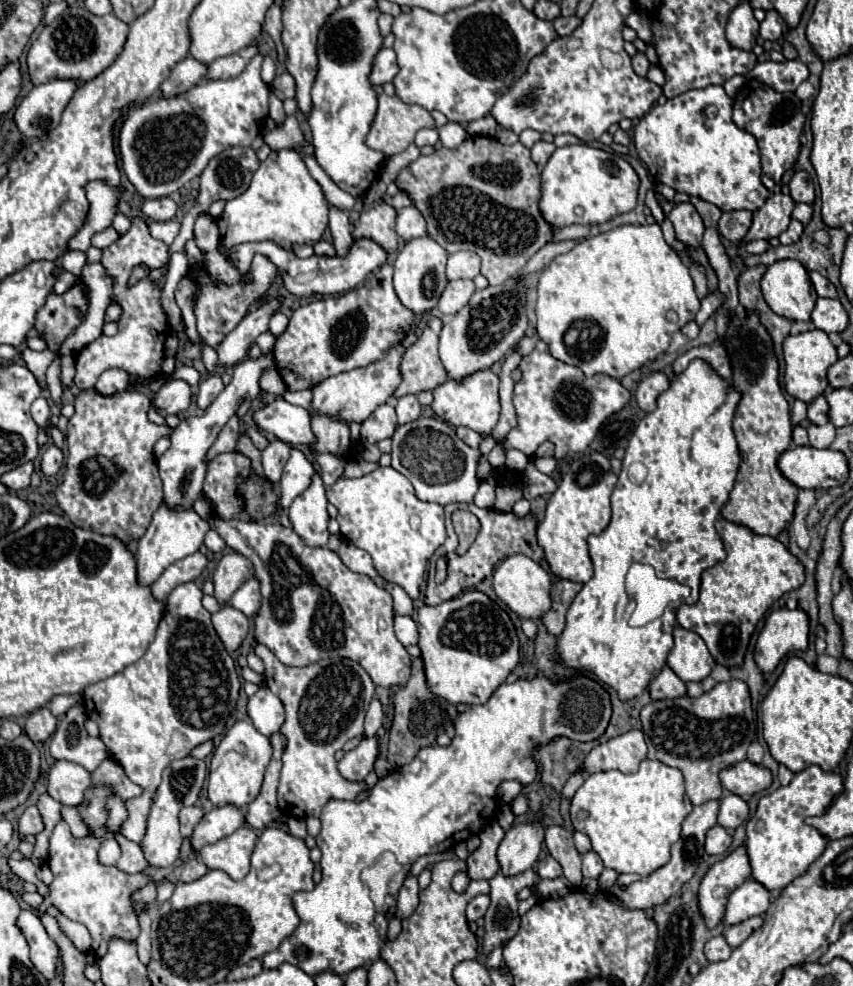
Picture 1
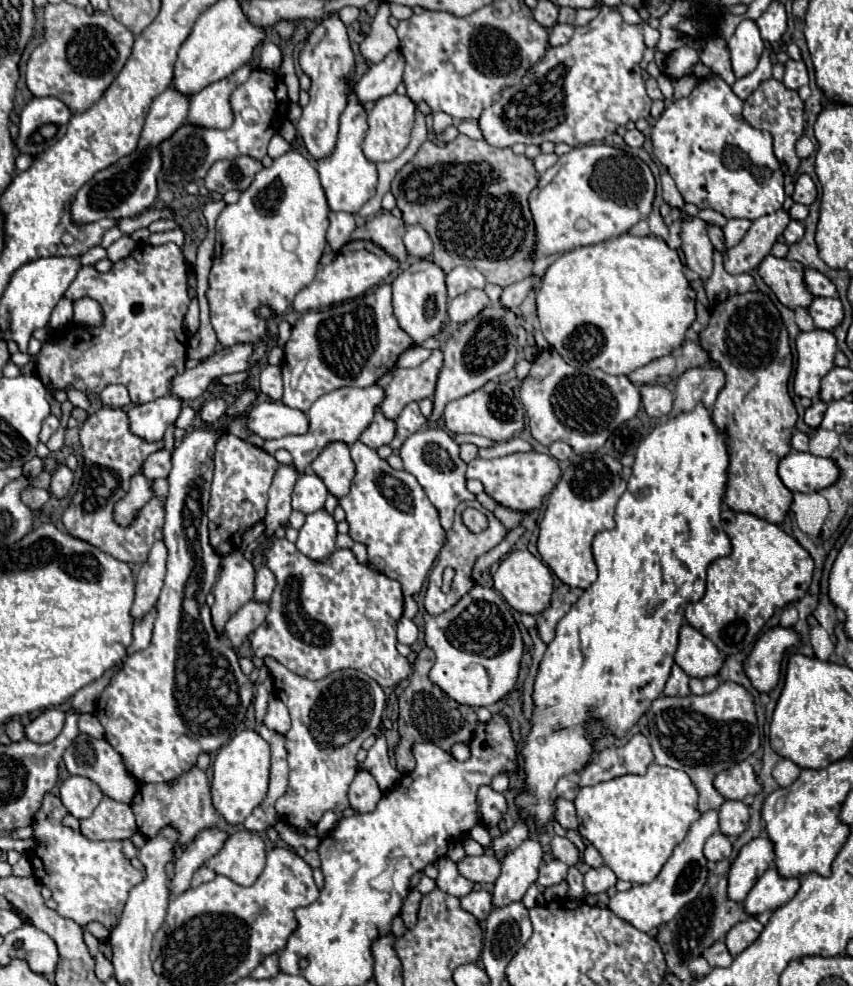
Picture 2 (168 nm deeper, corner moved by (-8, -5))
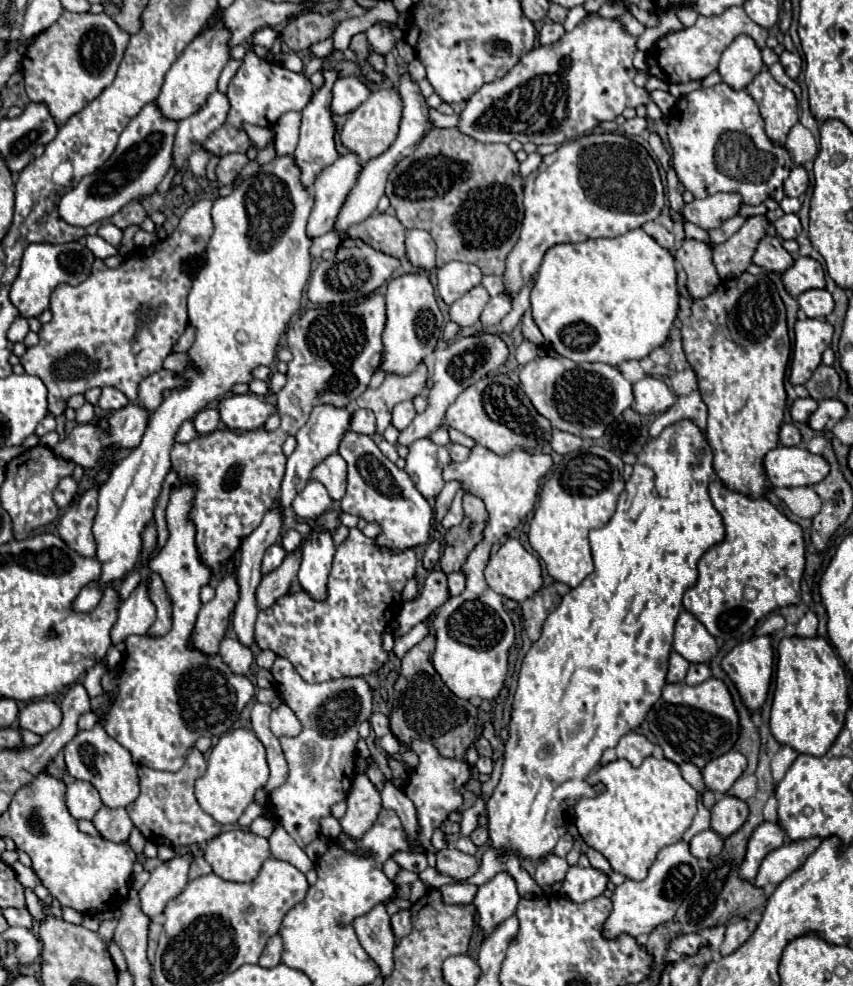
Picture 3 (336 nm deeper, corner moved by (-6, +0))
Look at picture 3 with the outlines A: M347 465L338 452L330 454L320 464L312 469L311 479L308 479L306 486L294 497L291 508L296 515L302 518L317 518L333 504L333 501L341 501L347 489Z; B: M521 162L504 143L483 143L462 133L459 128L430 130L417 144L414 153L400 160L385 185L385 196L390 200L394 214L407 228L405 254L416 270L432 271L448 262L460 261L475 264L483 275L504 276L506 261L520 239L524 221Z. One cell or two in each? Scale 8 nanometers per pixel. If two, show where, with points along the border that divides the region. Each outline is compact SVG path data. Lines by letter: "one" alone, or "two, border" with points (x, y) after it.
A: two, border (311, 479), (317, 479), (325, 487), (333, 500)
B: two, border (407, 229), (418, 227), (425, 229), (431, 235), (435, 246), (435, 268)

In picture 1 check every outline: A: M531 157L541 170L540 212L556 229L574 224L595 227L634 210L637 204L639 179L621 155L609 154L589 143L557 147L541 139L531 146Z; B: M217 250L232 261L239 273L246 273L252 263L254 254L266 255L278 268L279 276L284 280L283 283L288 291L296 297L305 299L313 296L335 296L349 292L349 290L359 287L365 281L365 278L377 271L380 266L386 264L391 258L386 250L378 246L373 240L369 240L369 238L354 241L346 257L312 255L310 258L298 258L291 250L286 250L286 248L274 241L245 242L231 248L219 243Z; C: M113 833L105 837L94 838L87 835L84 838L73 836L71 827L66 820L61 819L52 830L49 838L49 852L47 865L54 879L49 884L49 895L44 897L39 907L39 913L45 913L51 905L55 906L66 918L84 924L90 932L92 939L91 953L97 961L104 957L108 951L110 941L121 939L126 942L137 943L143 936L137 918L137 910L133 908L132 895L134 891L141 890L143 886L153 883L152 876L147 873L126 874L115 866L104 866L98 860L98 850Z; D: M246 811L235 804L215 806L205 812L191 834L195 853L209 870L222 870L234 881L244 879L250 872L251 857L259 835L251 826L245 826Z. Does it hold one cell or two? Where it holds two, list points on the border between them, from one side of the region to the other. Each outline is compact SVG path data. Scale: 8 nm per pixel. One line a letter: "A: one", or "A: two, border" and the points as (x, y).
A: two, border (556, 146), (547, 159), (541, 171)
B: one
C: one
D: two, border (244, 826), (238, 827), (212, 843), (206, 843), (196, 852)

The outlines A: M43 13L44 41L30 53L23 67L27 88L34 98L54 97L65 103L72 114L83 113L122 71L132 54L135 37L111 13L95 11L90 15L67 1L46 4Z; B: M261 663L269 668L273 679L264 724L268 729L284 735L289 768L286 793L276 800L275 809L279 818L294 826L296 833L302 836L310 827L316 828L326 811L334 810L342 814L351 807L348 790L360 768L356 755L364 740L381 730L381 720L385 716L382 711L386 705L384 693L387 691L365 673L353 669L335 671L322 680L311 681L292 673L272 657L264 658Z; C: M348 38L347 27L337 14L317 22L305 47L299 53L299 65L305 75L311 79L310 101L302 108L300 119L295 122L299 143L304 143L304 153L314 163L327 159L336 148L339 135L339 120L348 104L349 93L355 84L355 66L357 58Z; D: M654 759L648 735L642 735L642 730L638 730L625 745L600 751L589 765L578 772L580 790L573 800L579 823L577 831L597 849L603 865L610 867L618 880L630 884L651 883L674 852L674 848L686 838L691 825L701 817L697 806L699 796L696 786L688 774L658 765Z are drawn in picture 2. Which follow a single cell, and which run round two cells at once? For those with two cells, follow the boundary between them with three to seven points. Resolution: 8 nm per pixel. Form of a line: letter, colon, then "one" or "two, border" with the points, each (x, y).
A: one
B: two, border (272, 695), (274, 694), (282, 701), (289, 713), (290, 726), (284, 735)
C: one
D: two, border (653, 762), (646, 768), (644, 774), (627, 773), (595, 784), (580, 786)

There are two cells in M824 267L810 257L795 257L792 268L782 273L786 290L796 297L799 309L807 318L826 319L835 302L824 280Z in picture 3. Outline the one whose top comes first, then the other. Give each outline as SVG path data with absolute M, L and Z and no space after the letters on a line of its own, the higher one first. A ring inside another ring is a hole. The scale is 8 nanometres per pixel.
M795 257L792 268L782 273L783 284L792 297L800 296L806 290L826 289L824 267L810 257Z
M829 289L806 290L796 298L799 309L803 310L807 318L826 319L835 308L834 298Z

